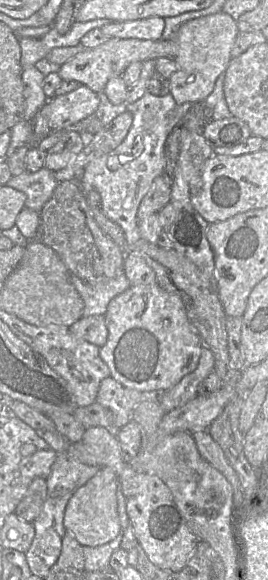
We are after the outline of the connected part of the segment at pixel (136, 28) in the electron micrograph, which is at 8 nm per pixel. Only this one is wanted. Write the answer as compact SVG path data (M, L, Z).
M151 16L133 21L113 21L100 29L108 38L135 38L142 40L159 40L165 27L163 17Z

